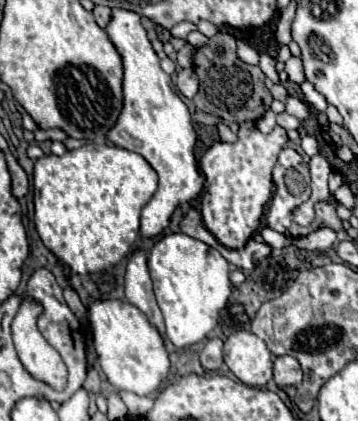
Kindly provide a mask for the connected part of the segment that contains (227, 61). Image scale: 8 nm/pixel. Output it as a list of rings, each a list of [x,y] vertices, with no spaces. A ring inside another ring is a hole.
[[[216,33],[214,37],[208,39],[208,45],[198,47],[194,53],[194,71],[200,79],[200,91],[194,95],[194,105],[210,113],[224,123],[246,123],[246,121],[256,121],[260,119],[272,103],[272,95],[264,85],[264,73],[258,67],[246,65],[236,57],[236,41],[228,33]],[[222,45],[226,49],[224,55],[216,55],[216,47]],[[260,75],[260,81],[258,81]]]

